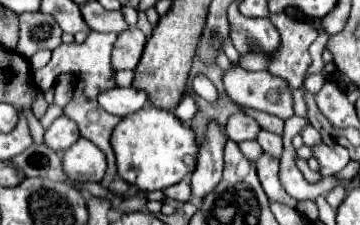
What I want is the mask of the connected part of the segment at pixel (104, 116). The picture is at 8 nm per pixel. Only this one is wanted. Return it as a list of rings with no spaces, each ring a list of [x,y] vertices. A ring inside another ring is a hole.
[[[89,34],[87,40],[83,44],[77,44],[77,42],[71,42],[71,44],[61,44],[59,48],[53,50],[53,56],[51,56],[51,62],[37,70],[33,76],[35,76],[35,82],[37,86],[41,86],[43,90],[51,88],[53,86],[53,80],[59,76],[59,74],[69,74],[75,80],[75,92],[73,92],[73,98],[71,102],[67,104],[67,108],[63,110],[65,116],[69,116],[81,130],[81,136],[91,140],[93,144],[97,144],[105,154],[107,154],[107,178],[115,178],[117,176],[117,164],[115,164],[115,156],[113,156],[113,148],[111,148],[111,132],[113,128],[121,122],[121,118],[101,110],[101,106],[97,106],[97,94],[101,94],[101,90],[107,90],[107,88],[115,88],[115,70],[111,66],[111,50],[113,50],[113,44],[117,40],[117,34]]]

